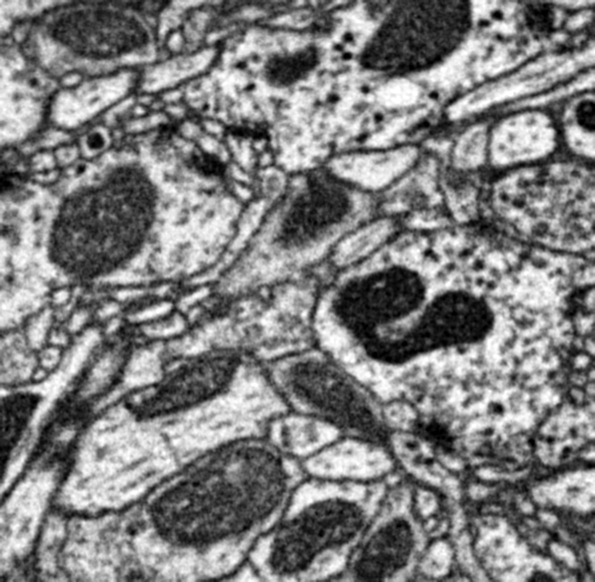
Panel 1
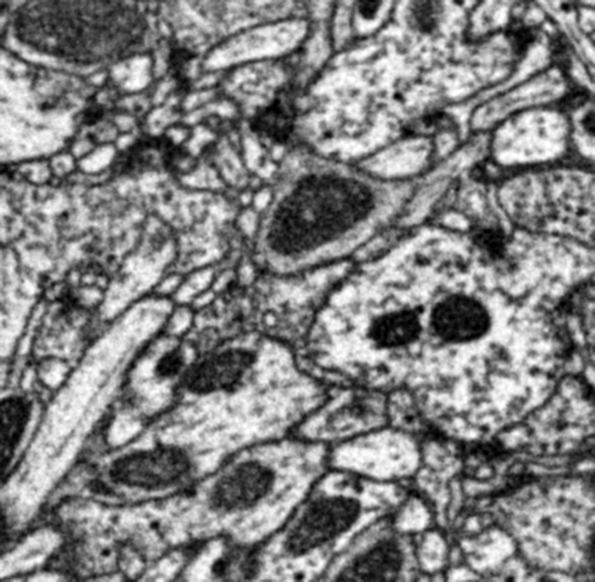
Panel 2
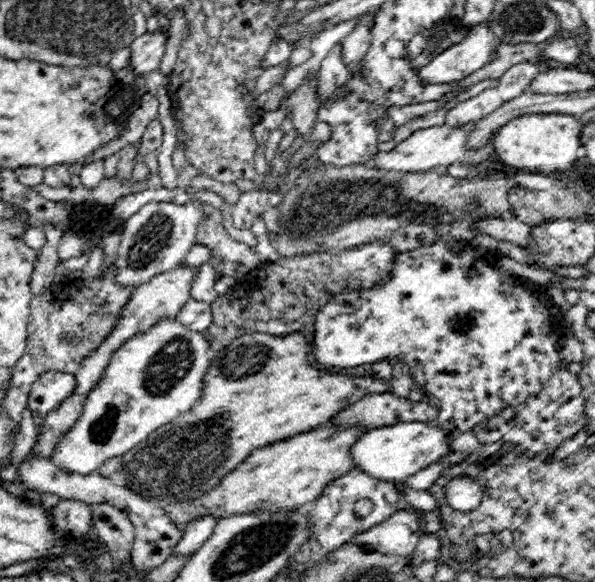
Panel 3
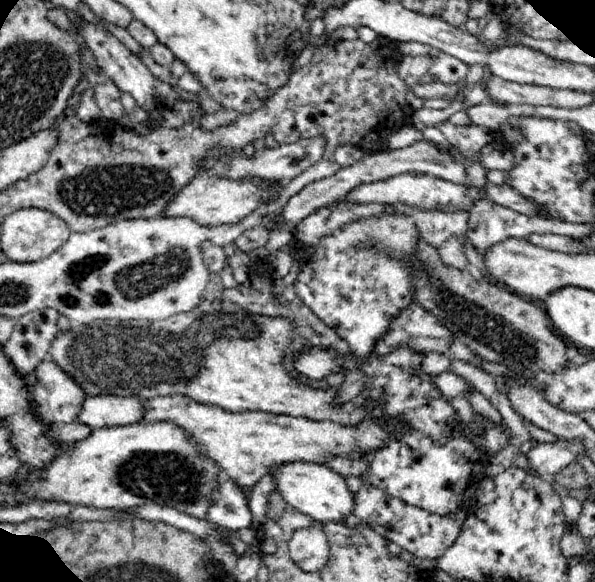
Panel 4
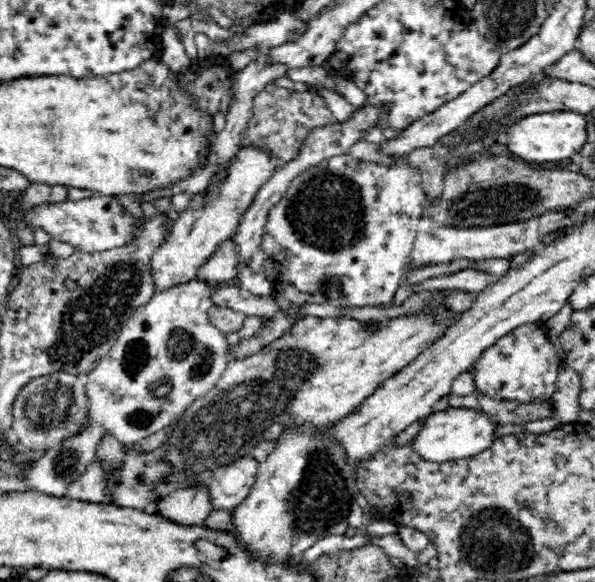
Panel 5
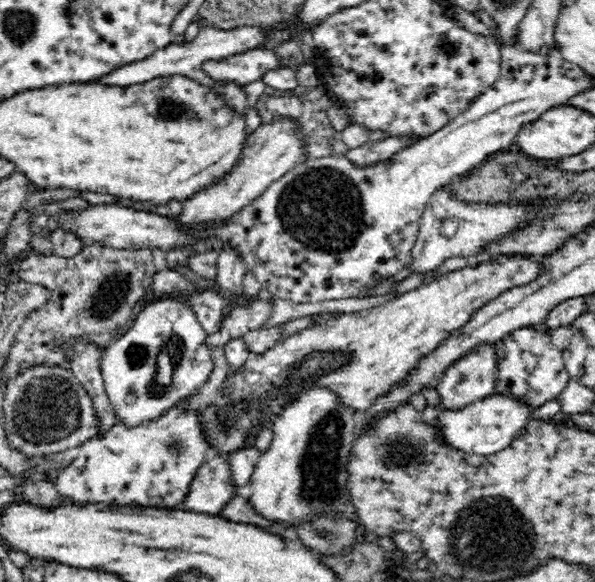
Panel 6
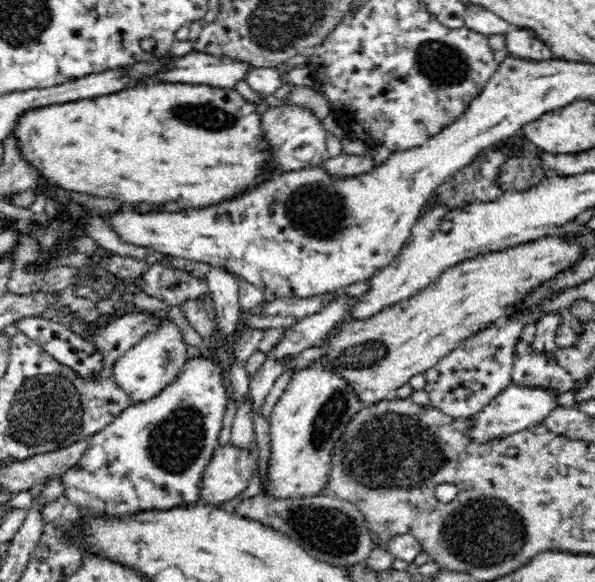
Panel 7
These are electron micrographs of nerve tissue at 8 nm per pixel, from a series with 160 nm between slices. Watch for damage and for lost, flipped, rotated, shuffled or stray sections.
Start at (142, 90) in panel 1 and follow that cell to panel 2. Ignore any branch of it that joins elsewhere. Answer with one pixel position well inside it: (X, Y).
(274, 41)

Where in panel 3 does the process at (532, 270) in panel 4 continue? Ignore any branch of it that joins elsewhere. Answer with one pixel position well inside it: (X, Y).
(439, 146)

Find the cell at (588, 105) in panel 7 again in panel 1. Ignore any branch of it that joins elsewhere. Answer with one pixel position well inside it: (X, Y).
(532, 136)

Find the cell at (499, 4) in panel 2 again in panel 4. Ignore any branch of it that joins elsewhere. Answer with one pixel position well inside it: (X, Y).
(423, 192)

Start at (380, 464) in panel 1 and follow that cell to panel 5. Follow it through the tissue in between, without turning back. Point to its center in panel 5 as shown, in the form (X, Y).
(454, 434)

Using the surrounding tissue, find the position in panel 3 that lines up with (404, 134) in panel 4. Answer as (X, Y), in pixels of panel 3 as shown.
(289, 102)

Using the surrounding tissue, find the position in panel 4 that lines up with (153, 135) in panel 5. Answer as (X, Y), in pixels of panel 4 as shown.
(275, 80)

